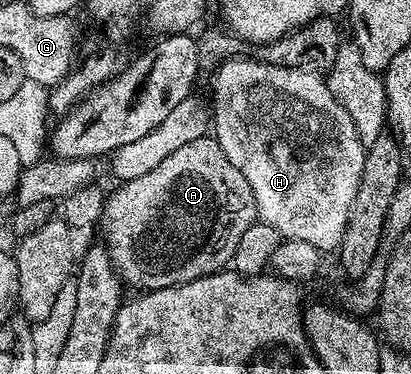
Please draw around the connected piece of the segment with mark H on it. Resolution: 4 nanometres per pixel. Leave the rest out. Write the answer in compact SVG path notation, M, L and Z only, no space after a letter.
M229 57L212 75L211 131L228 160L247 179L260 222L271 225L282 239L308 241L323 253L329 253L332 247L340 248L355 195L359 193L367 150L355 129L355 121L351 121L351 113L335 101L328 82L322 76L320 79L313 69Z

